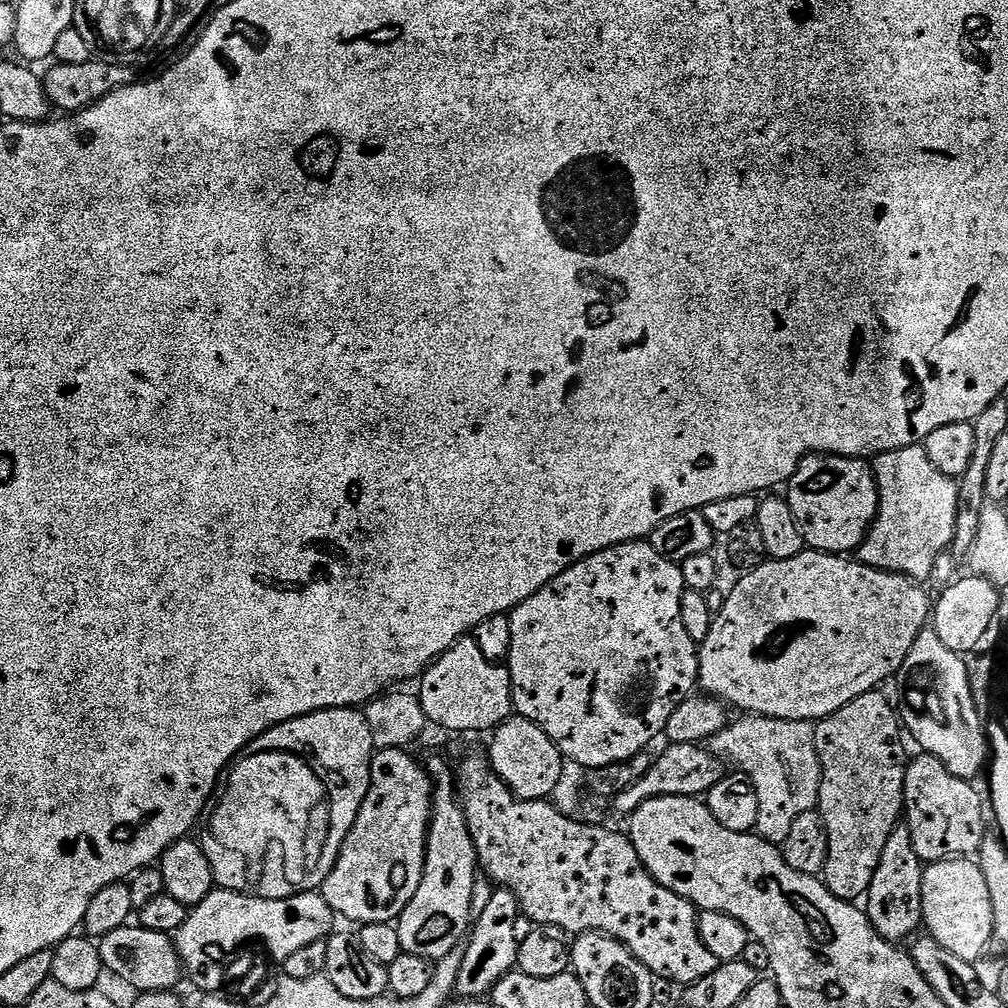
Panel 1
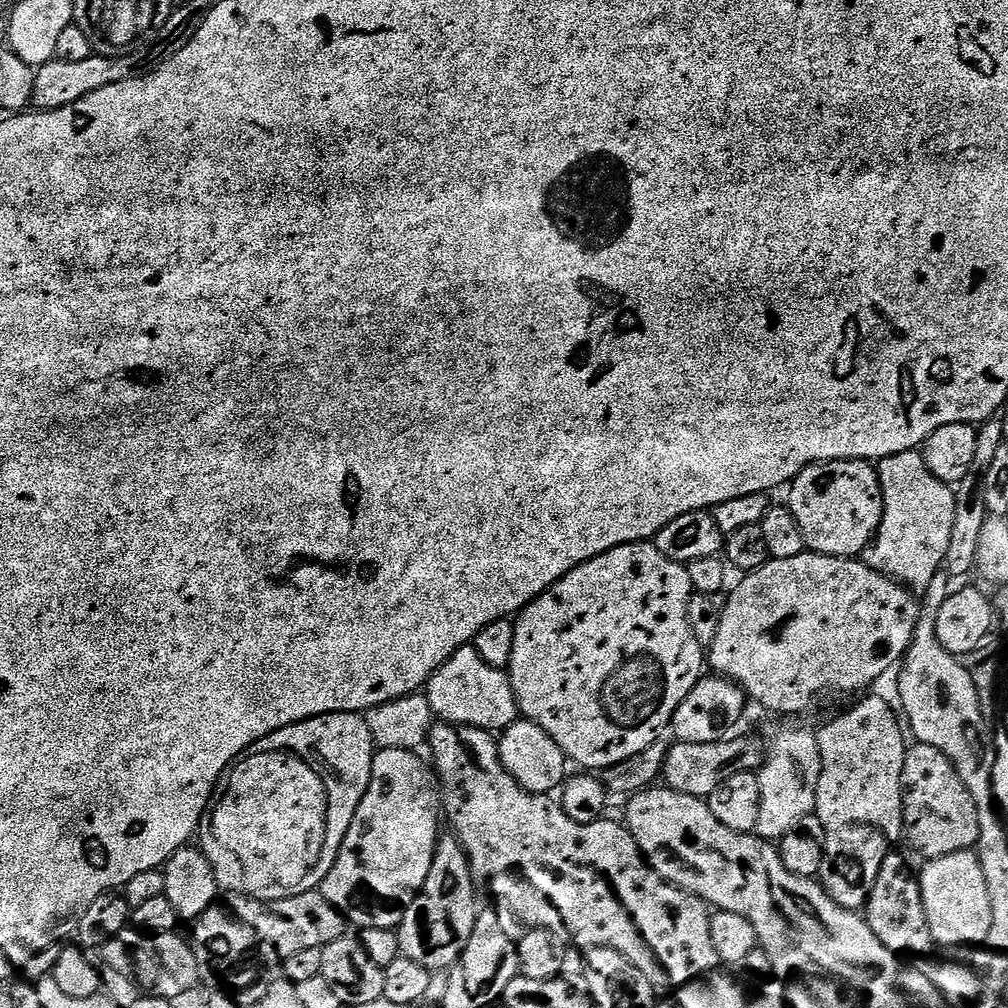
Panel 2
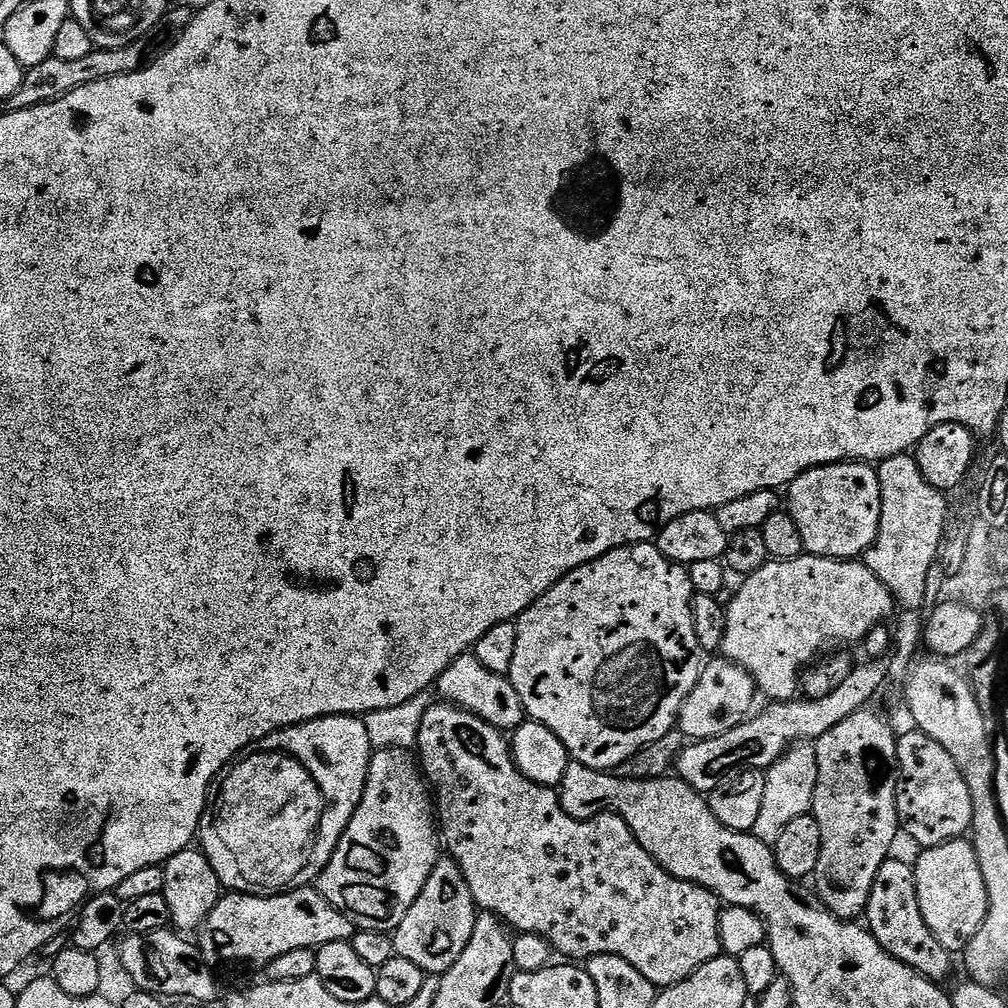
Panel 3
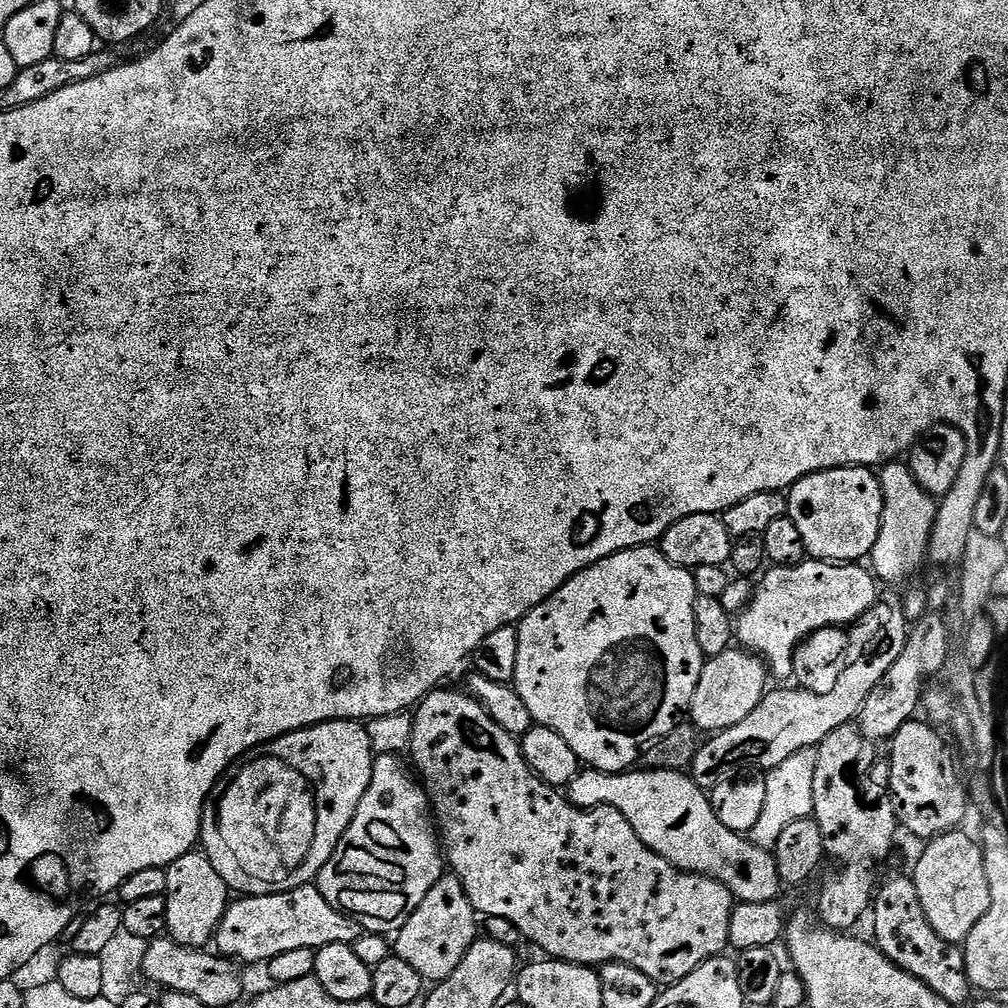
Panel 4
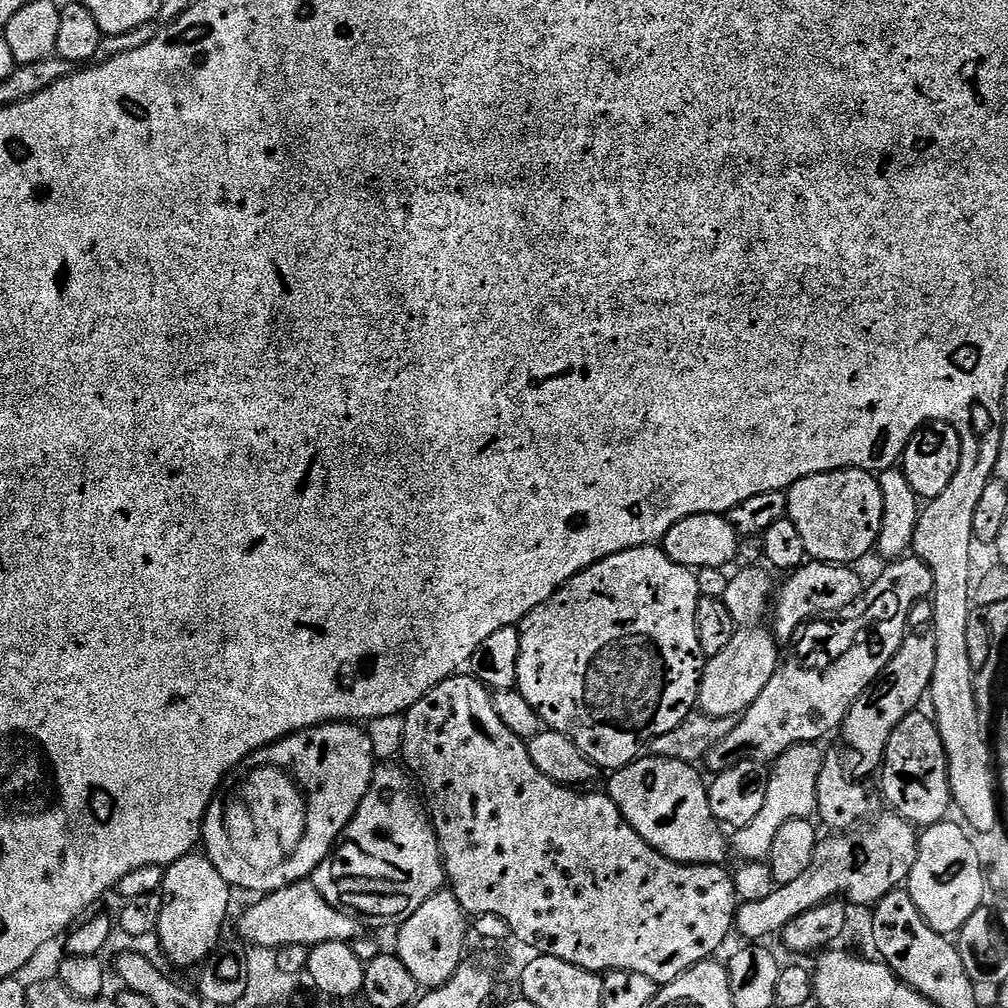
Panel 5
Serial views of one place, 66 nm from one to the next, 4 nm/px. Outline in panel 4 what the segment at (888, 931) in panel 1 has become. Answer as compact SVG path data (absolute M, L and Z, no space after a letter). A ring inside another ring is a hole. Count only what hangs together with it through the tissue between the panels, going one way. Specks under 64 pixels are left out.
M911 875L896 876L893 880L886 881L881 888L879 885L875 889L874 899L870 909L870 920L871 916L872 928L876 931L874 943L882 955L890 958L890 962L894 962L899 968L906 970L906 974L918 978L918 982L930 986L930 990L934 990L934 994L938 994L938 998L946 998L946 1002L950 1002L954 1006L960 1006L960 1004L966 1003L968 995L973 995L974 989L971 982L968 981L966 974L963 947L955 944L947 944L936 933L934 926L930 926L930 922L922 910L922 902L918 898L915 879Z

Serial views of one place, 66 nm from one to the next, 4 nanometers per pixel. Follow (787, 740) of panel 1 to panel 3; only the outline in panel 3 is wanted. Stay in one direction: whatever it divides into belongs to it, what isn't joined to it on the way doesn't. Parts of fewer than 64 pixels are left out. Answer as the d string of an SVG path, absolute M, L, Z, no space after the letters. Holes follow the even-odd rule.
M793 746L767 769L766 794L762 798L762 811L754 822L751 833L769 846L775 846L782 830L794 822L794 818L809 815L814 802L814 786L818 786L818 758L815 747Z

